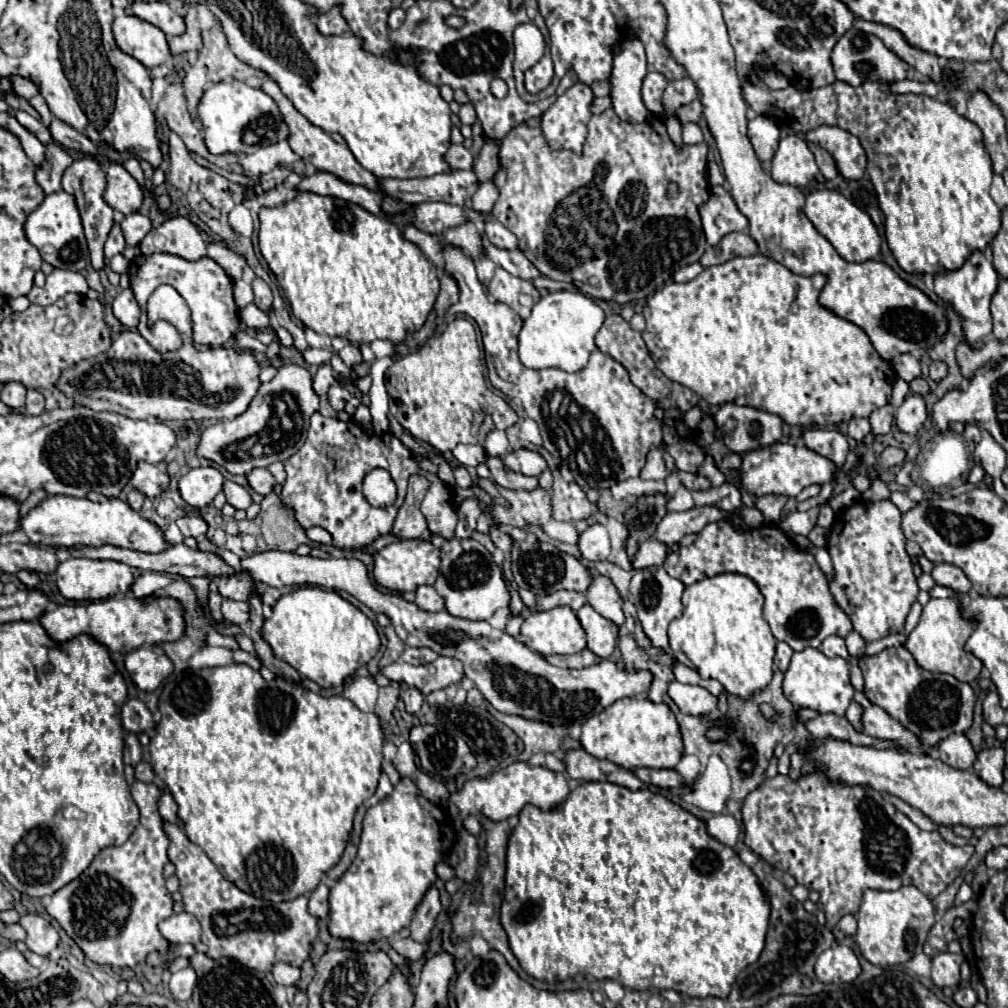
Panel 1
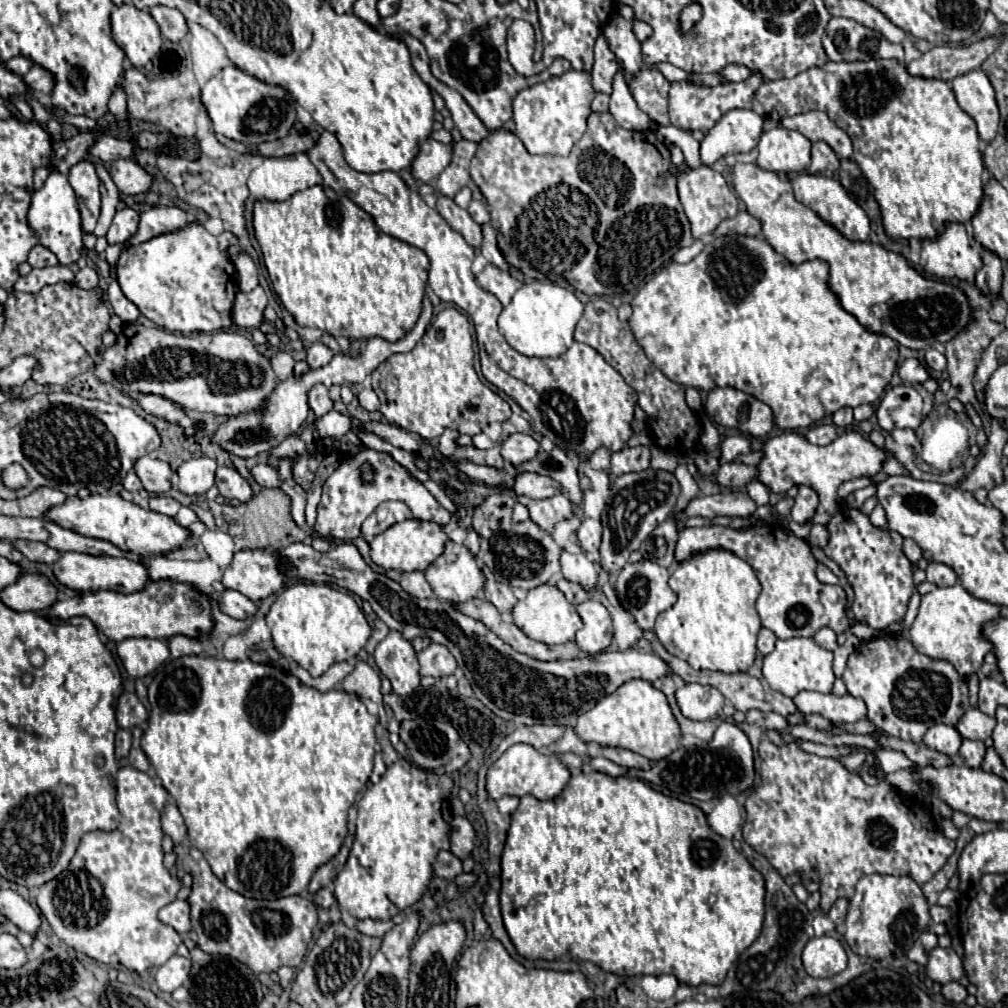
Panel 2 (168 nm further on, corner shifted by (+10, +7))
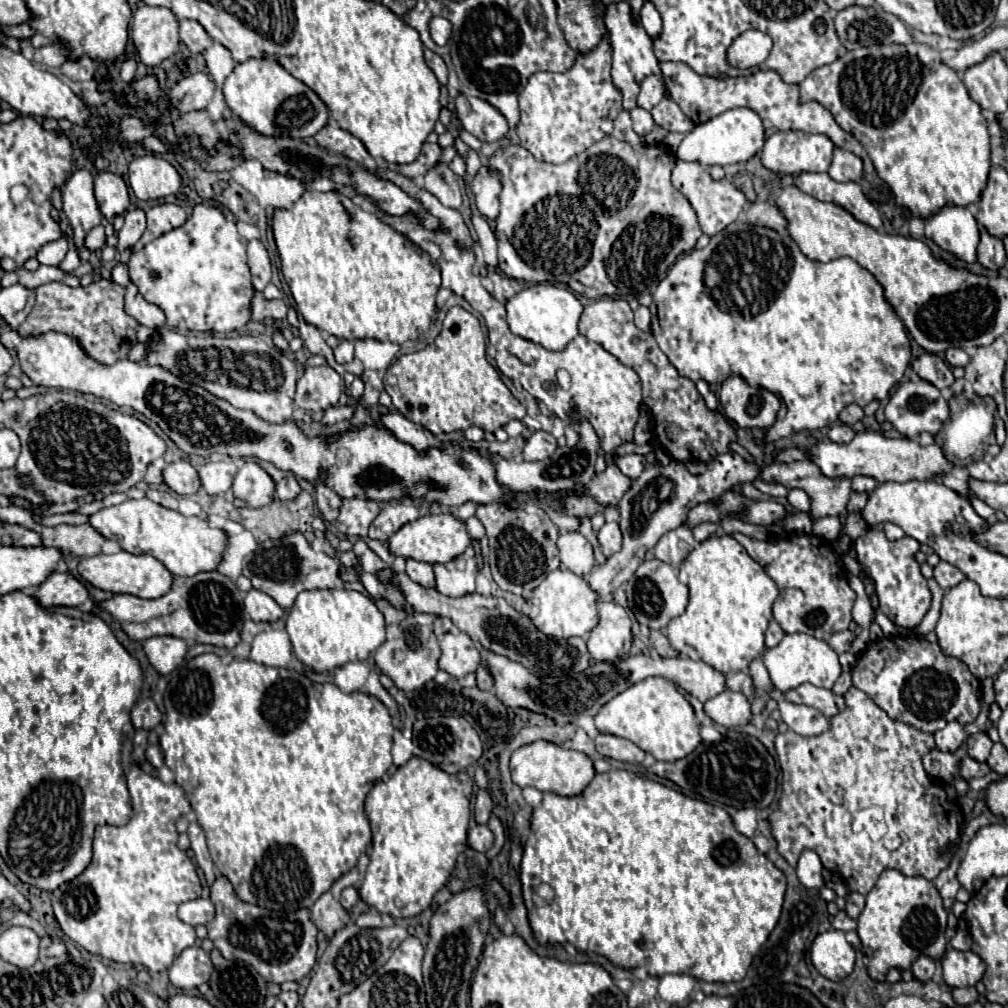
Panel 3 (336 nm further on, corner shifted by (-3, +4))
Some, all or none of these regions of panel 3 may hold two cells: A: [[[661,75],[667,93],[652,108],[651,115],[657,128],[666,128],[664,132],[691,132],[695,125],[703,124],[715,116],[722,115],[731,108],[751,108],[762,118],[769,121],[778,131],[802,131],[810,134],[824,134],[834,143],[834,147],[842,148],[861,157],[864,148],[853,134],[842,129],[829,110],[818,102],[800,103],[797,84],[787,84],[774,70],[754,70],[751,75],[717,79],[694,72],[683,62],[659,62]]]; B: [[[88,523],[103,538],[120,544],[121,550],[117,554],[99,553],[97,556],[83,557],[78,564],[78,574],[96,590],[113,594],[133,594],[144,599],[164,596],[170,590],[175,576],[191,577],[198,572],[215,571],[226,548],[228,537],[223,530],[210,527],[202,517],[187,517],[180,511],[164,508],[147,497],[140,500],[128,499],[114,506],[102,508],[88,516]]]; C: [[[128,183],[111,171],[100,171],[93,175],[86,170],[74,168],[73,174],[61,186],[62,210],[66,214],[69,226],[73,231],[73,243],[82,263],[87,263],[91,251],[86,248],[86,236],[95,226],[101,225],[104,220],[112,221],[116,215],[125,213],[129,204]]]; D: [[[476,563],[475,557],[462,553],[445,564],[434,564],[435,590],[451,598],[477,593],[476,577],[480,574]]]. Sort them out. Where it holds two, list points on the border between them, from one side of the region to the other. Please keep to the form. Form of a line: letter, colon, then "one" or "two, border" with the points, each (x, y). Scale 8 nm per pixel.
A: two, border (667, 93), (681, 109), (694, 125)
B: two, border (121, 550), (123, 549), (135, 554), (149, 554), (155, 557), (173, 577)
C: two, border (94, 176), (92, 178), (93, 196), (98, 210), (104, 219)
D: one

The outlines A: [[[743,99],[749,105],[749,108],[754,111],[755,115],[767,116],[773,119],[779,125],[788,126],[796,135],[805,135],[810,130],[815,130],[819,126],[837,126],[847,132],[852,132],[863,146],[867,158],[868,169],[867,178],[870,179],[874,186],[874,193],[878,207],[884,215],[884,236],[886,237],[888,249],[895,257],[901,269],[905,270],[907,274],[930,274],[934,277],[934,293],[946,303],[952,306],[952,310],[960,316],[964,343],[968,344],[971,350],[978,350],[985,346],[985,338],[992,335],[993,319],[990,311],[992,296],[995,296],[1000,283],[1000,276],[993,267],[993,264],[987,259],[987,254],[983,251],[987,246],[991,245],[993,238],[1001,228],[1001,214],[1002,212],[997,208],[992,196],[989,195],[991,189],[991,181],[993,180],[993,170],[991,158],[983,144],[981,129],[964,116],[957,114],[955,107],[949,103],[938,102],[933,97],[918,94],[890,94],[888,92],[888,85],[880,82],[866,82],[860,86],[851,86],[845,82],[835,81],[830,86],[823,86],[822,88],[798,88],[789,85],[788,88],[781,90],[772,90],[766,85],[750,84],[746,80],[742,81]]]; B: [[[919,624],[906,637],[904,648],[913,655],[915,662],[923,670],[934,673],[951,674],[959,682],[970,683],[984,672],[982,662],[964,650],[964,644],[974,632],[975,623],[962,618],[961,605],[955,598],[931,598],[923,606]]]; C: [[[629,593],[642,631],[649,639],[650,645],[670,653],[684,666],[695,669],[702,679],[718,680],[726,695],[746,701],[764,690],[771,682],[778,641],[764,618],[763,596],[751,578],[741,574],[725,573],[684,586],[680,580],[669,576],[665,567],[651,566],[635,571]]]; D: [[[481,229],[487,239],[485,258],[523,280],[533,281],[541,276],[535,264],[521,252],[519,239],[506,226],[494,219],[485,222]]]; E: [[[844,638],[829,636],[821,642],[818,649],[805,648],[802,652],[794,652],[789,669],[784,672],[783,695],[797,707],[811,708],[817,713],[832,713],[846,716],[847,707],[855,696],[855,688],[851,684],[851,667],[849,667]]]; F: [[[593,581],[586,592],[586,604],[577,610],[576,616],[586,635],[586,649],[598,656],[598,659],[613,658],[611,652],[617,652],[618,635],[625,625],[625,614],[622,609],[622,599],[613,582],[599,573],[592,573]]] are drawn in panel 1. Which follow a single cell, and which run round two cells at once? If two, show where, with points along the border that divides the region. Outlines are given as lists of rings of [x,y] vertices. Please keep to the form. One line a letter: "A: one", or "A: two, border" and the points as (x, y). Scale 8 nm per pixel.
A: two, border (982, 252), (975, 251), (960, 267), (953, 268), (950, 271), (938, 272), (934, 277)
B: one
C: two, border (686, 586), (681, 594), (683, 607), (681, 614), (667, 626), (667, 639), (671, 653)
D: two, border (487, 242), (500, 249), (519, 249)
E: two, border (818, 649), (829, 657), (838, 656), (847, 659)
F: two, border (586, 603), (604, 617), (621, 629)

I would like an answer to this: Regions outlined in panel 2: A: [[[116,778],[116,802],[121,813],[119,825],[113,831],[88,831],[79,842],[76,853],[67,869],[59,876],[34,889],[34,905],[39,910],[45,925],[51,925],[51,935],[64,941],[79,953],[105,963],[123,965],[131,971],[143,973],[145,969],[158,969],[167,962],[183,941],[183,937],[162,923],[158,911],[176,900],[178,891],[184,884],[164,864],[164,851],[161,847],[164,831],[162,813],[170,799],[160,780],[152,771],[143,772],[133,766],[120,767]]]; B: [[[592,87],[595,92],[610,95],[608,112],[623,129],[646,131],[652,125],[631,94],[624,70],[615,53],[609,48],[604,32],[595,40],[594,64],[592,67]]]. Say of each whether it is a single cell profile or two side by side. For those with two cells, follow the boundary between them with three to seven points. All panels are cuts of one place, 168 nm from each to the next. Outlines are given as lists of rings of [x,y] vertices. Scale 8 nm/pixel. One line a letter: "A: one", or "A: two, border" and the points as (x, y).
A: one
B: two, border (621, 67), (614, 75), (610, 94)

